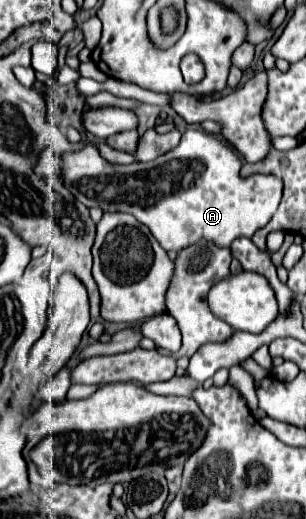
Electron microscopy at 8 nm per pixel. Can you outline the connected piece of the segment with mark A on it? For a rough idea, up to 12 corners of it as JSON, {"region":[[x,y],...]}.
{"region":[[203,130],[127,166],[91,144],[35,168],[157,242],[229,248],[275,214],[277,176],[241,178]]}

